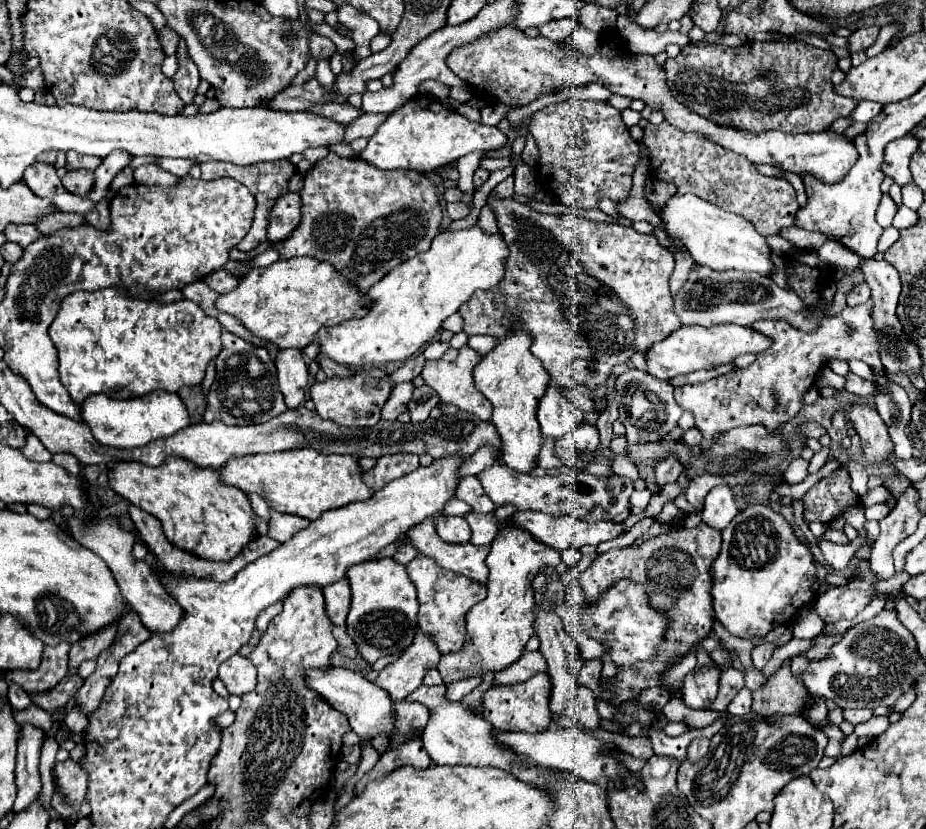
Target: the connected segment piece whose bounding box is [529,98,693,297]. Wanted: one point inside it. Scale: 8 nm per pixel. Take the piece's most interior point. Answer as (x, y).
(586, 153)

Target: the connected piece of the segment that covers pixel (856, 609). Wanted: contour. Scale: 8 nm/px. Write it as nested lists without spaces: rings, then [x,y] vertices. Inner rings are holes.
[[[861,559],[845,587],[831,587],[817,599],[817,613],[825,623],[855,619],[873,599],[881,577],[871,569],[869,559]]]

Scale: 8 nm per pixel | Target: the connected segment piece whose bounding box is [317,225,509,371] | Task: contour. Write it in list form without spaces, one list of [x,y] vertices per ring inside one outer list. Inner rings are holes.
[[[477,225],[463,231],[441,231],[429,251],[401,263],[363,295],[367,299],[365,317],[323,327],[317,333],[319,355],[335,363],[345,363],[355,371],[407,361],[435,337],[441,323],[453,315],[475,289],[489,289],[501,281],[507,253],[501,233],[485,235]]]

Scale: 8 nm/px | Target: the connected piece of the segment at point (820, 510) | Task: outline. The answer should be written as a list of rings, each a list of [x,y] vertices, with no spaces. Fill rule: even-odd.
[[[839,467],[803,495],[803,519],[807,523],[829,523],[839,517],[841,511],[845,511],[845,503],[857,501],[859,497],[851,489],[851,477],[847,469]]]

